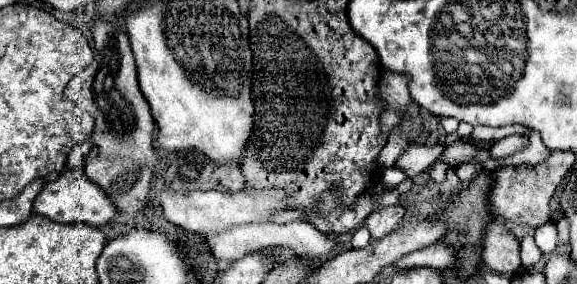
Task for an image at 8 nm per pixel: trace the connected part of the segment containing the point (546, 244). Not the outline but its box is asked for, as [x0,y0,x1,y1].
[534,223,558,255]

